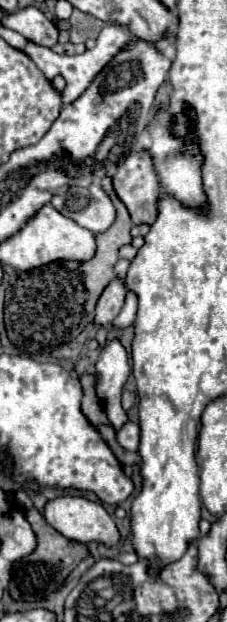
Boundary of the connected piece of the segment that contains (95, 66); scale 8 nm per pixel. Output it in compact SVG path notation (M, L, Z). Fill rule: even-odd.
M106 26L106 28L100 32L100 36L98 36L96 46L94 46L92 50L86 50L86 52L80 54L80 56L60 56L60 54L52 52L50 48L38 46L38 44L34 44L34 42L28 42L28 46L24 48L24 52L36 62L36 66L44 72L44 75L49 80L52 80L56 74L62 74L62 76L64 76L66 88L64 88L64 92L62 92L62 102L64 102L64 104L70 104L72 100L76 100L76 98L84 92L84 88L88 88L88 84L94 80L94 76L96 76L132 38L134 38L134 36L128 32L126 26Z

